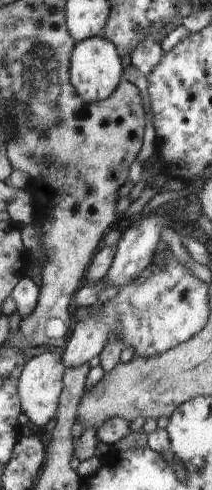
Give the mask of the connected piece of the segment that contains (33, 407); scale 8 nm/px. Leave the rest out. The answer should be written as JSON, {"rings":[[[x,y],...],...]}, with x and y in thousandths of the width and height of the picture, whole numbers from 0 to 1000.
{"rings":[[[212,716],[104,753],[90,810],[132,867],[222,867],[274,843],[288,773],[307,761],[278,716]]]}

